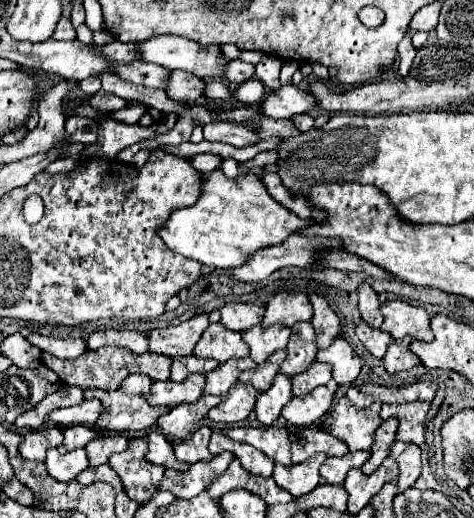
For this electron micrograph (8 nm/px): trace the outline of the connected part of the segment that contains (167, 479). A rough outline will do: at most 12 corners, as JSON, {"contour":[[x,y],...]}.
{"contour":[[231,452],[191,464],[165,470],[157,488],[175,498],[193,498],[221,476]]}

